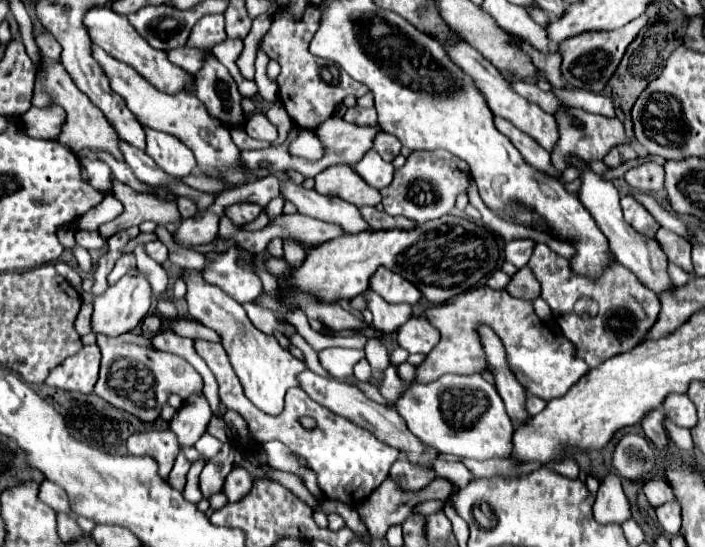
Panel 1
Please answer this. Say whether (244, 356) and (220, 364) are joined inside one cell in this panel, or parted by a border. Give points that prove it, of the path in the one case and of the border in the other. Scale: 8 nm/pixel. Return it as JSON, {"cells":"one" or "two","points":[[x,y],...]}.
{"cells":"two","points":[[221,343],[222,347],[228,352],[230,363],[238,379],[240,379],[246,397],[260,409]]}

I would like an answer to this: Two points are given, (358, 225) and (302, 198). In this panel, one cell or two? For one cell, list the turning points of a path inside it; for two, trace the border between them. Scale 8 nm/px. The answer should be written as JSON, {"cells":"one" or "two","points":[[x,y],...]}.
{"cells":"one","points":[[321,207]]}

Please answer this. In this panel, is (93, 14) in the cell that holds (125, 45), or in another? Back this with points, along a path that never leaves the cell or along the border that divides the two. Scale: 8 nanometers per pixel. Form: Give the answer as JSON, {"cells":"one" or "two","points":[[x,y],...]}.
{"cells":"one","points":[[111,29]]}

